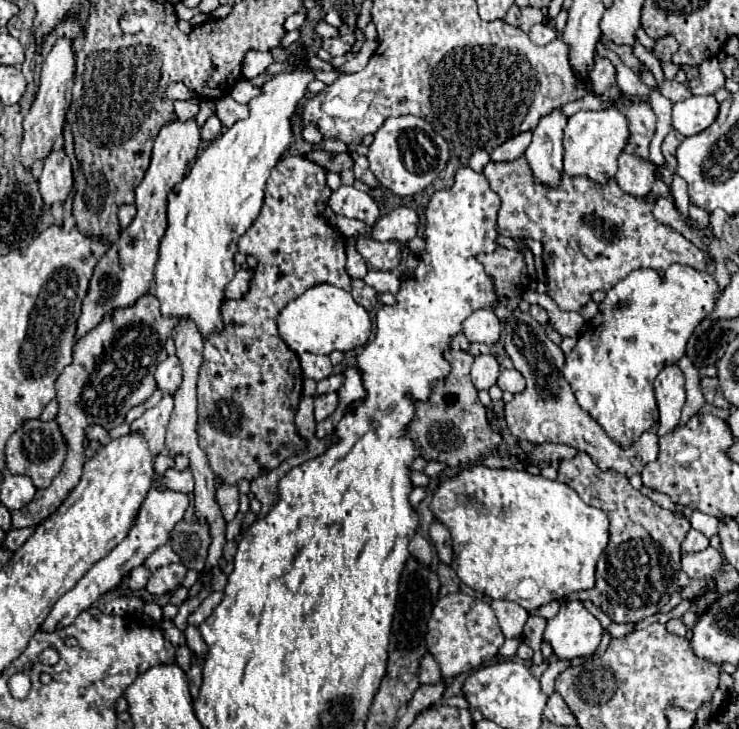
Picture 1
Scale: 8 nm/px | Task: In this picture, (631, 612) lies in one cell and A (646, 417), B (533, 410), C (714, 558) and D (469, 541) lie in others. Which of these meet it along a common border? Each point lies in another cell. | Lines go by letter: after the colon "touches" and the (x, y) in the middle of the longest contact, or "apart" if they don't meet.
A: apart
B: touches (601, 468)
C: touches (680, 562)
D: touches (606, 541)

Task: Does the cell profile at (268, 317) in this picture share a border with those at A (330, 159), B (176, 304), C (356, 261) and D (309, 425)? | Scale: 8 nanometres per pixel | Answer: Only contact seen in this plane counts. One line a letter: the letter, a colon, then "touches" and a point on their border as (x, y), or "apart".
A: touches (315, 162)
B: touches (262, 201)
C: touches (345, 264)
D: touches (294, 420)

